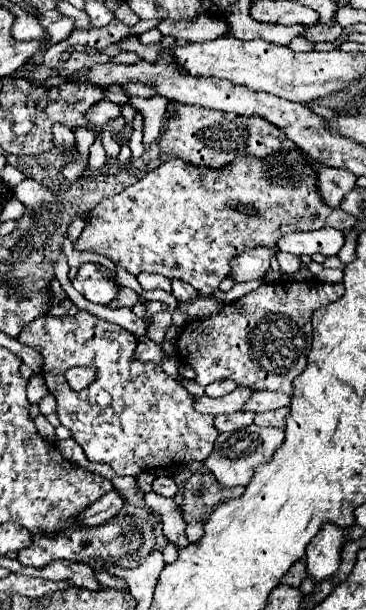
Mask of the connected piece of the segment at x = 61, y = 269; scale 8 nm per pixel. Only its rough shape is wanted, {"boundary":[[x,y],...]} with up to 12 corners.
{"boundary":[[60,257],[54,267],[62,289],[70,293],[74,287],[68,279],[66,257]]}

